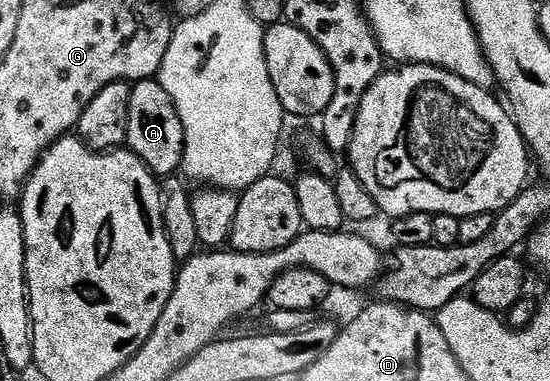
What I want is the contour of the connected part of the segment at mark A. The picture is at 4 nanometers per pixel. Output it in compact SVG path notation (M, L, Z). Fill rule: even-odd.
M158 80L137 82L130 96L127 149L138 155L157 176L175 175L184 164L184 129L172 97Z

